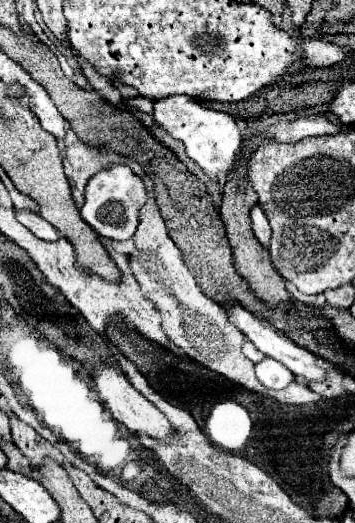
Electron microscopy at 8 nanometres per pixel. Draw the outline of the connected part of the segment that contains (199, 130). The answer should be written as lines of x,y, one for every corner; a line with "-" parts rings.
167,96
155,102
153,106
153,118
155,122
167,130
173,138
181,140
185,144
187,156
193,158
205,172
207,180
223,186
231,172
235,172
237,162
237,150
241,146
241,134
237,128
237,122
233,116
225,112
215,112
209,108
203,108
195,100
187,96

